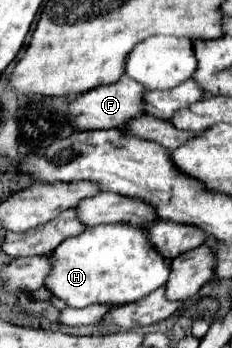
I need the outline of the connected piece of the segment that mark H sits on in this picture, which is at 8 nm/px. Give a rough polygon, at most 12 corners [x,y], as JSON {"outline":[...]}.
{"outline":[[97,225],[51,253],[67,307],[133,303],[169,265],[141,227]]}

